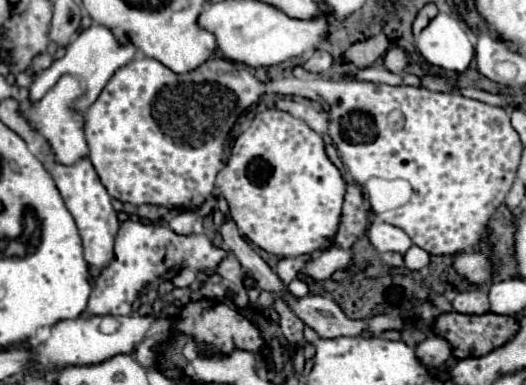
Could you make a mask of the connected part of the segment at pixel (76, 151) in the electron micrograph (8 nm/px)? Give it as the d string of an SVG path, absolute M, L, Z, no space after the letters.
M62 76L58 84L40 100L40 102L30 102L30 112L28 112L28 122L36 128L40 136L44 136L50 146L56 162L60 164L72 164L80 158L88 156L88 144L84 138L82 130L82 116L72 110L72 104L76 98L82 96L82 86L76 78L72 76Z

